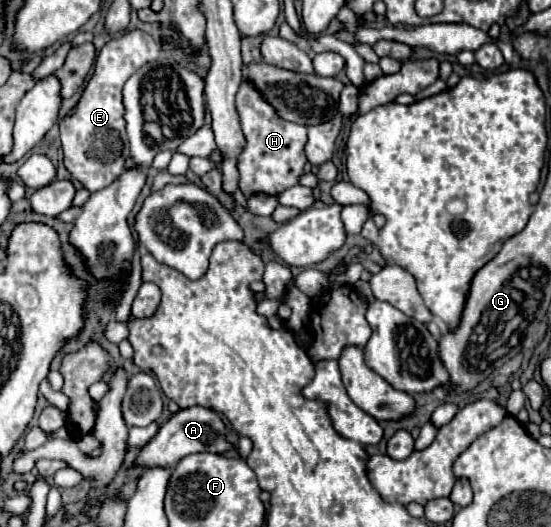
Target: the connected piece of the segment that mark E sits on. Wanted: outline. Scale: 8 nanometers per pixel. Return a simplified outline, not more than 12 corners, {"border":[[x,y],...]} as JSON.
{"border":[[142,30],[110,40],[60,120],[64,164],[90,192],[124,170],[122,86],[156,60]]}

